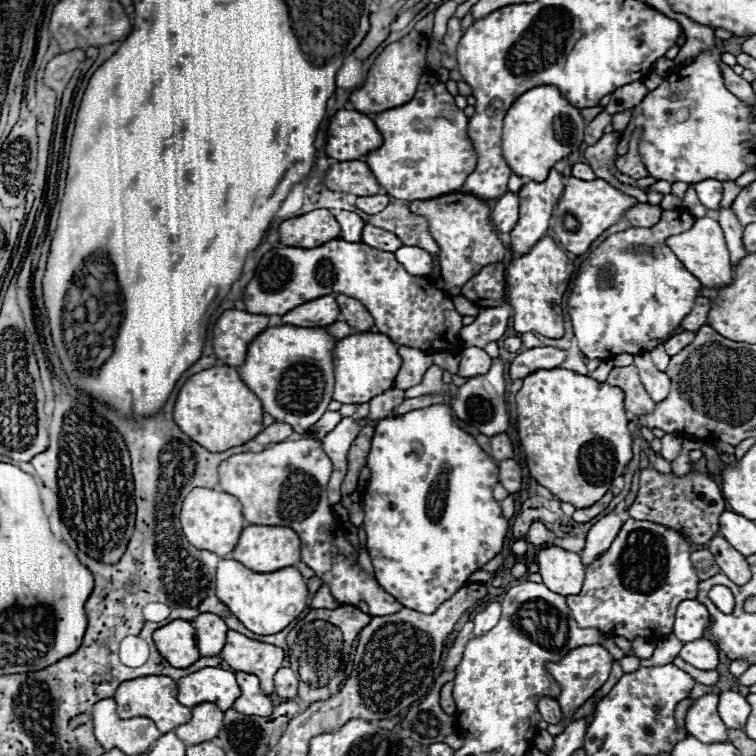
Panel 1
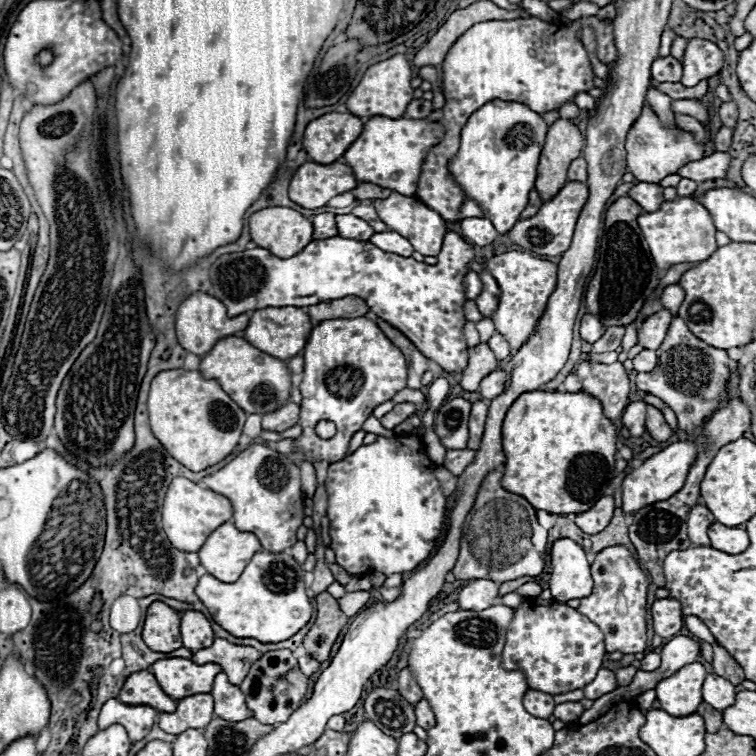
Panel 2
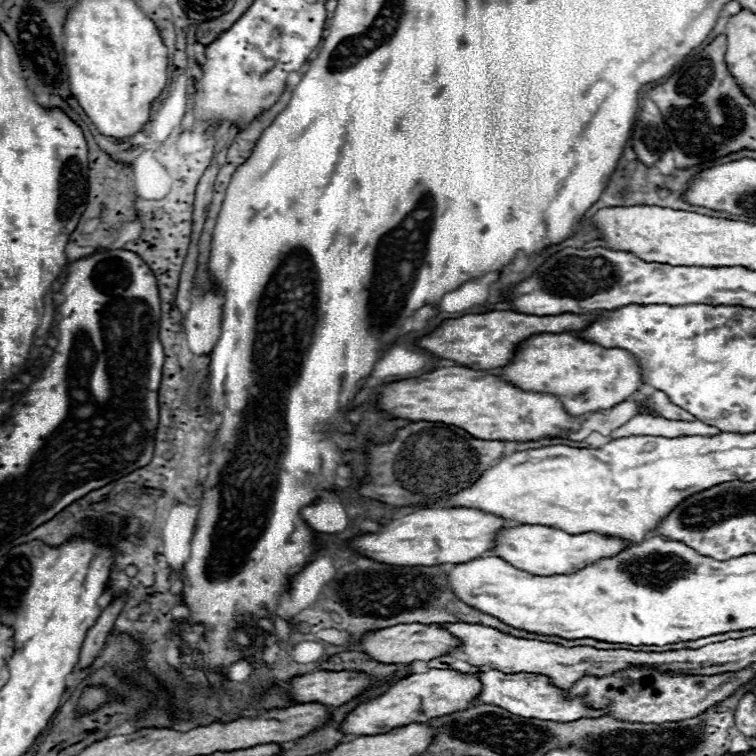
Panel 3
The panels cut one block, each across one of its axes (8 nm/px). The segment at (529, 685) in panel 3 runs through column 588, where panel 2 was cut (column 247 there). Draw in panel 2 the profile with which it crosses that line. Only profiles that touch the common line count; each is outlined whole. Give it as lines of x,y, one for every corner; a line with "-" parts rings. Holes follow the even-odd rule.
218,674
214,678
212,692
214,696
214,714
218,718
224,718
228,722
242,722
246,718
252,718
250,710
246,708
244,694
238,690
238,686
230,684
226,674

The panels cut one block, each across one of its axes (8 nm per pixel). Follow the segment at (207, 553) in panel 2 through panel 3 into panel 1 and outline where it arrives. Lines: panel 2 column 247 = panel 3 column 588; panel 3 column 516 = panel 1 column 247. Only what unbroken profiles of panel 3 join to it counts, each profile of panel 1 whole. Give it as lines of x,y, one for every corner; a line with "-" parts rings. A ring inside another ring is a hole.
250,524
228,558
260,574
274,572
300,562
300,538
290,528

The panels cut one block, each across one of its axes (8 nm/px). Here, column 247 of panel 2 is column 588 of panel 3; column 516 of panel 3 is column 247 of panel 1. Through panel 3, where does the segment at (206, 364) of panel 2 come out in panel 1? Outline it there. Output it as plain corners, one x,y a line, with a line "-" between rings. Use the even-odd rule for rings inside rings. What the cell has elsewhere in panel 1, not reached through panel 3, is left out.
274,326
260,332
246,352
244,364
238,368
242,382
262,400
262,408
276,422
290,424
294,432
306,434
312,424
320,420
326,412
332,392
334,392
334,366
332,366
332,348
336,340
324,328
298,328
298,326

